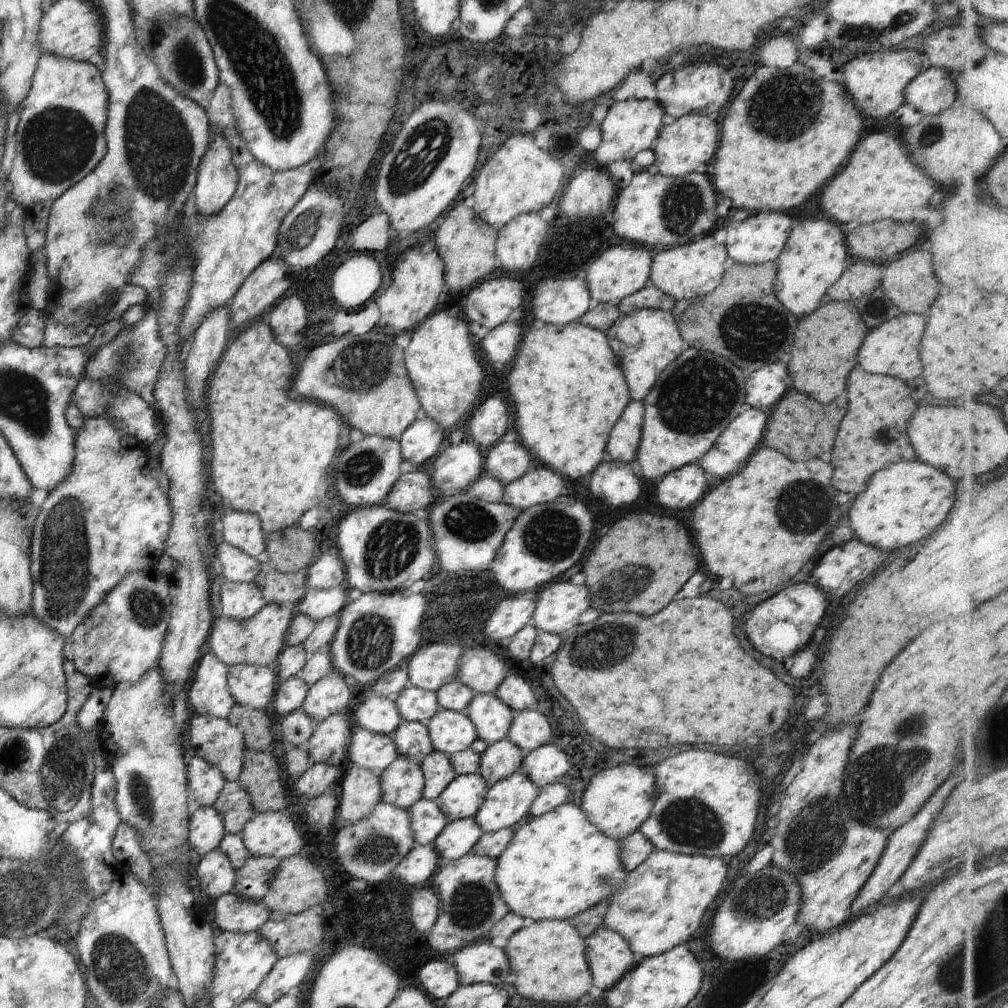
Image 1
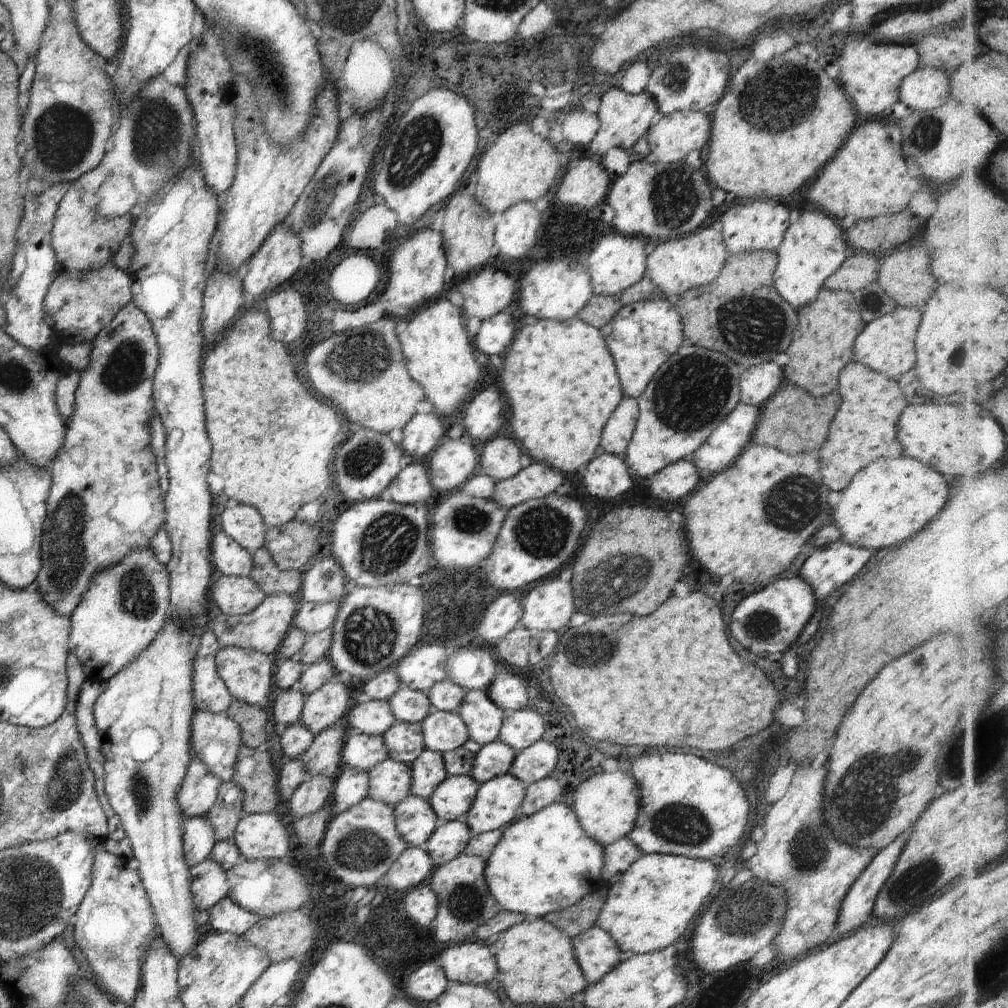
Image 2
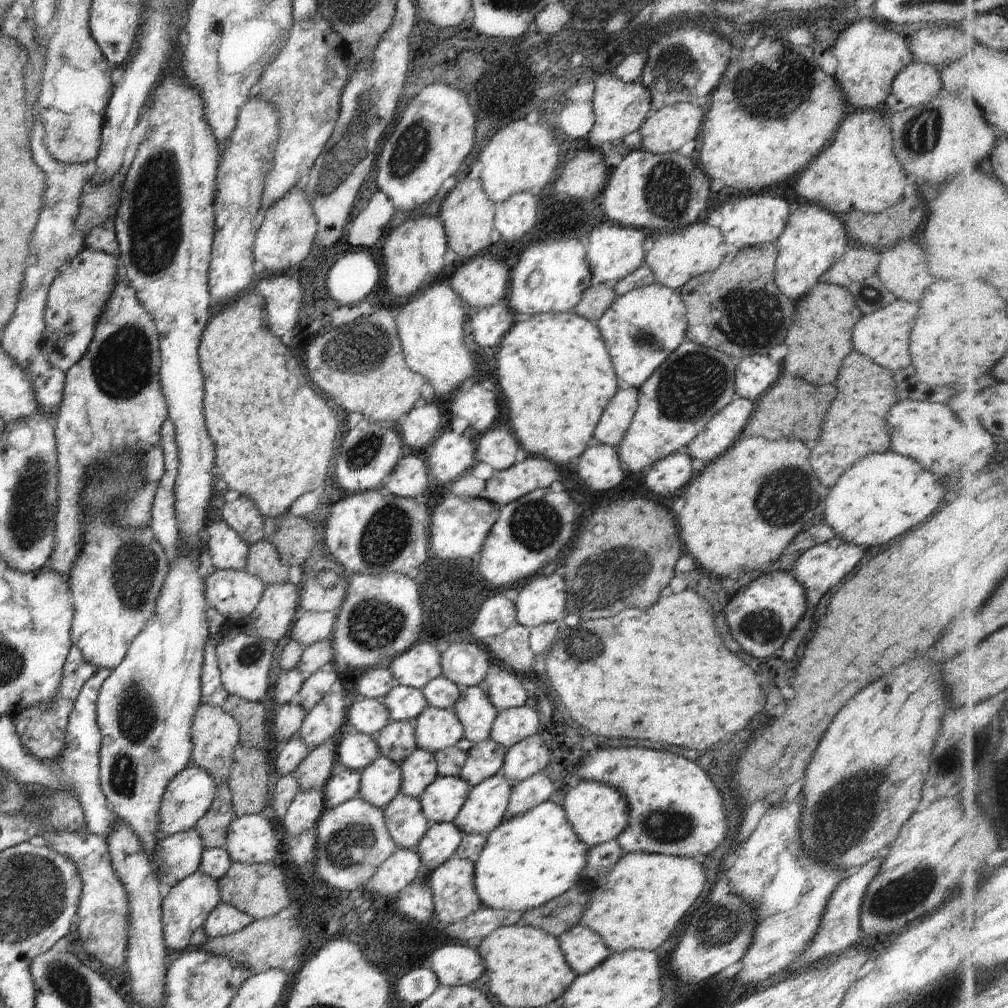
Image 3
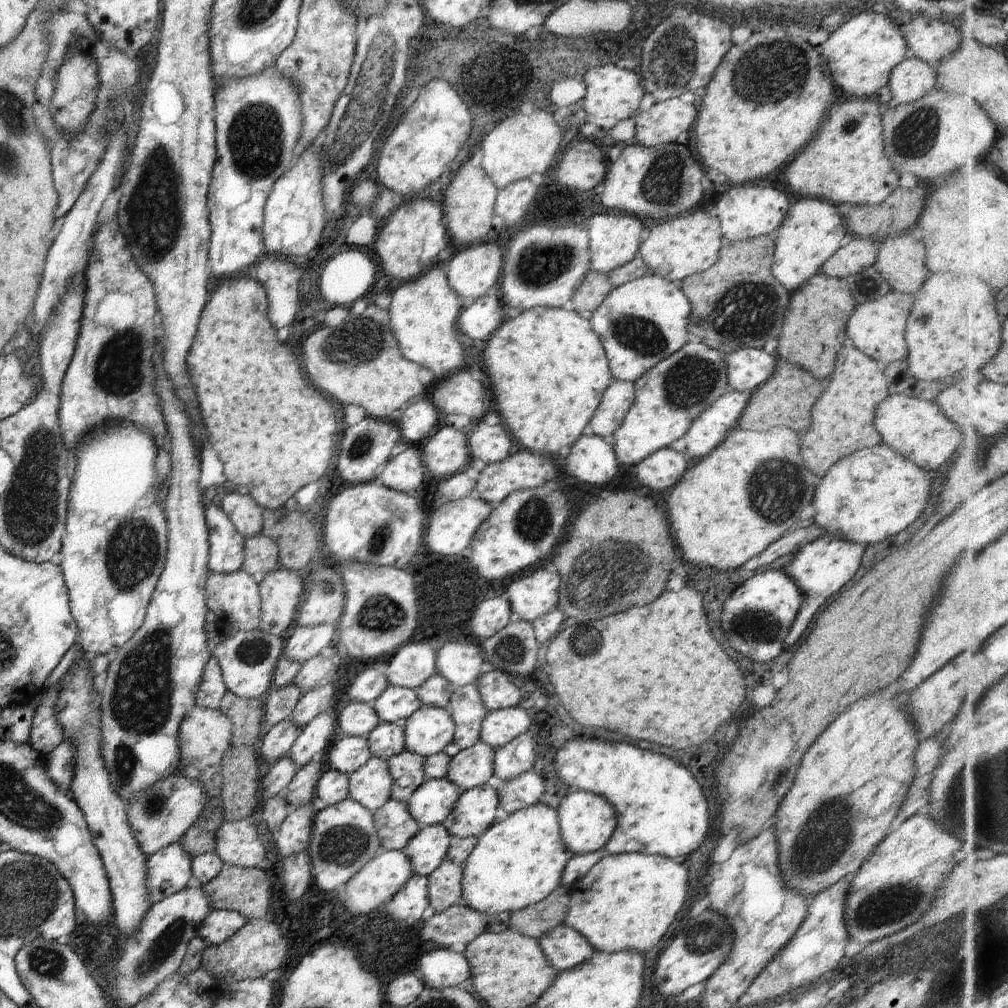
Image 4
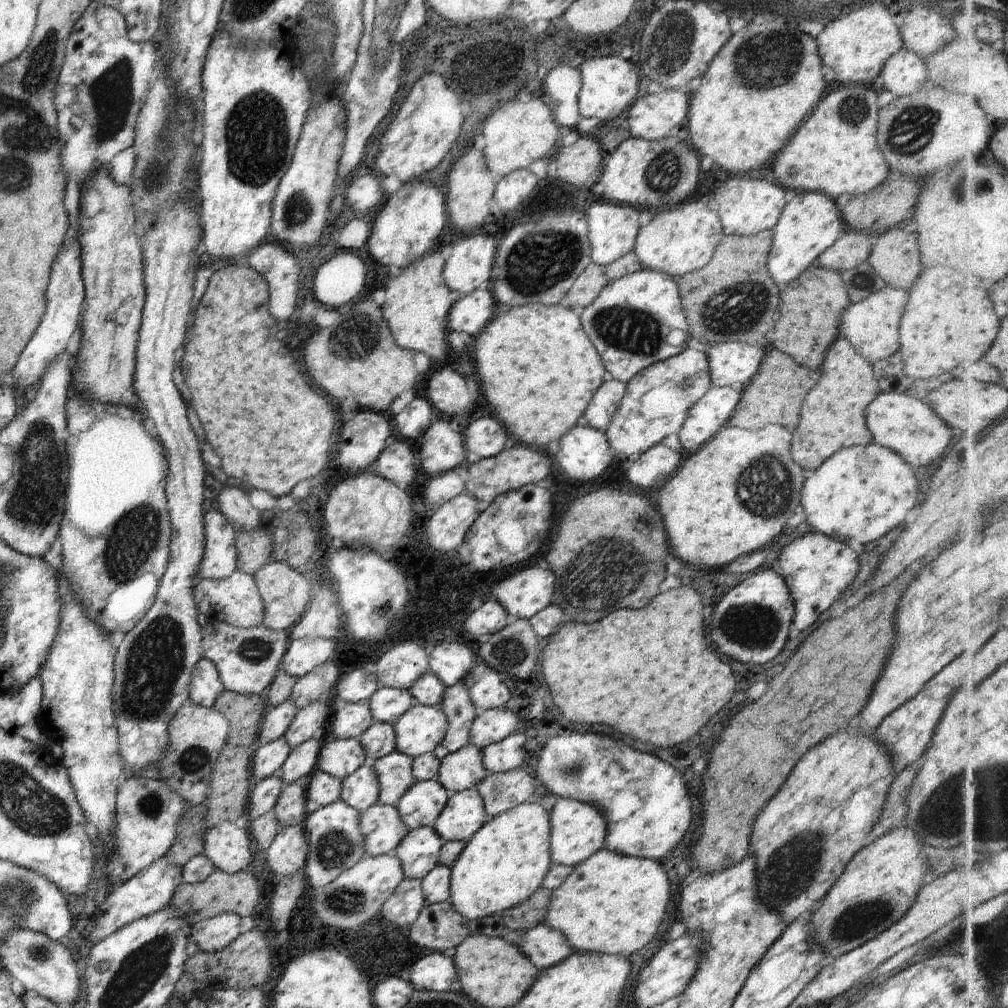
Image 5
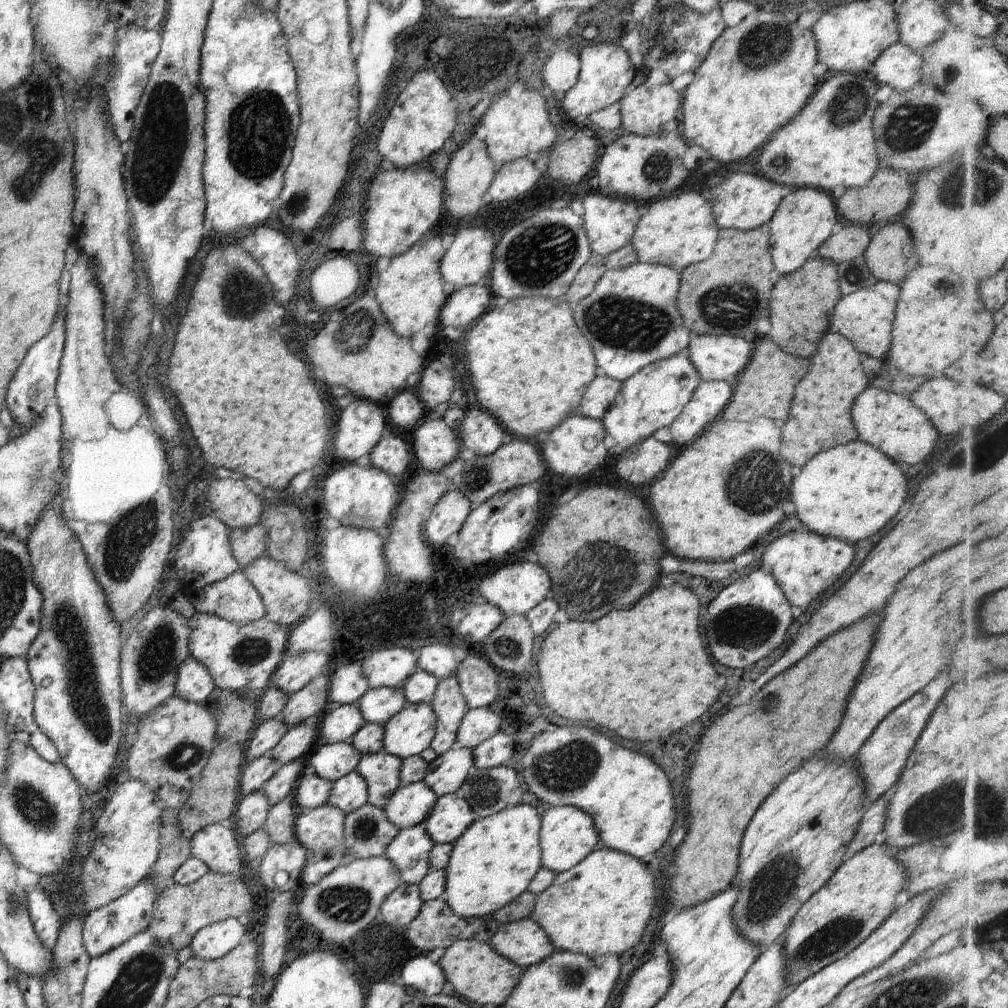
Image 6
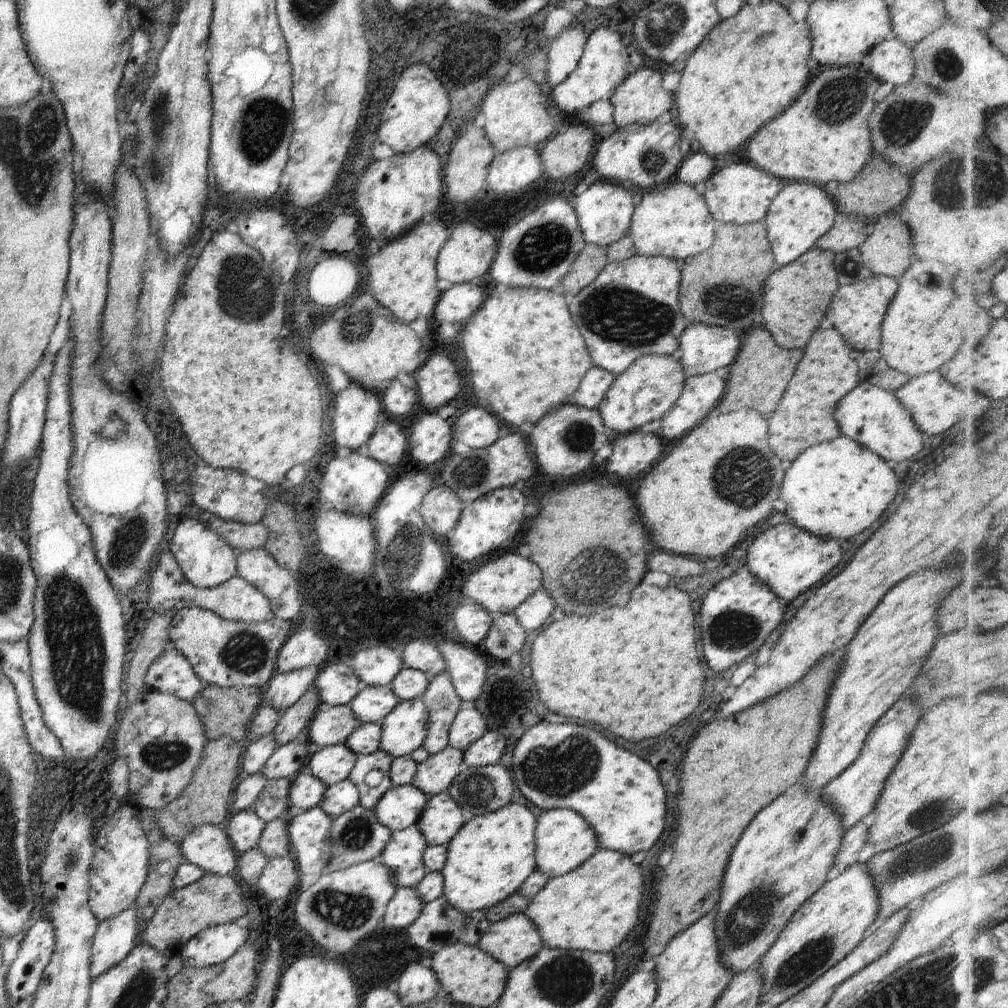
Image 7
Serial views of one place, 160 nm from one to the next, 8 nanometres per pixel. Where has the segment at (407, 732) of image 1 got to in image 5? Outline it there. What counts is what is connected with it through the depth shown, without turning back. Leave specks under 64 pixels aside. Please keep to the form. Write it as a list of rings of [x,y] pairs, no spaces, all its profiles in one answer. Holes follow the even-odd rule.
[[[374,722],[359,738],[368,760],[372,762],[396,751],[393,725]]]

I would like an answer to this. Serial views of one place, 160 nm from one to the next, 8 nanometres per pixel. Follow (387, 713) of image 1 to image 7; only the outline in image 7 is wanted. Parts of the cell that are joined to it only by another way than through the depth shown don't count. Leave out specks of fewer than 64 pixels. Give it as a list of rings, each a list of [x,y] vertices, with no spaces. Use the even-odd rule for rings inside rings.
[[[336,705],[328,710],[318,710],[306,728],[310,742],[327,747],[345,740],[362,724],[350,705]]]

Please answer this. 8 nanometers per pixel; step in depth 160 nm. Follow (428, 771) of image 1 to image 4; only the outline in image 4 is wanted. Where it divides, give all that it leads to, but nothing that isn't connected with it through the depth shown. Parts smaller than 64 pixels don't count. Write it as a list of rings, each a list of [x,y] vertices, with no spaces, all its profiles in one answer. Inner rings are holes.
[[[404,749],[400,754],[387,758],[393,786],[390,799],[406,803],[426,778],[423,773],[425,756]]]

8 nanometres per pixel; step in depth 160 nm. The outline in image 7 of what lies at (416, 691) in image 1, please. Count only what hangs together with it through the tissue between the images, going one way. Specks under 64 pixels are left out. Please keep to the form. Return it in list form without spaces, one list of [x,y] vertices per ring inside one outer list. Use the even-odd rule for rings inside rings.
[[[390,684],[383,687],[367,685],[349,702],[349,705],[362,723],[379,723],[400,701]]]

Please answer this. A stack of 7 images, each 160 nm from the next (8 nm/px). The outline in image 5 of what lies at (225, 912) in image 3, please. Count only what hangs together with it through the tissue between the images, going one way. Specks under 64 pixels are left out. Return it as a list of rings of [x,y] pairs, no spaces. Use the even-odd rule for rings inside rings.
[[[223,913],[207,920],[192,923],[190,937],[198,945],[199,951],[220,952],[242,934],[241,917],[233,913]]]

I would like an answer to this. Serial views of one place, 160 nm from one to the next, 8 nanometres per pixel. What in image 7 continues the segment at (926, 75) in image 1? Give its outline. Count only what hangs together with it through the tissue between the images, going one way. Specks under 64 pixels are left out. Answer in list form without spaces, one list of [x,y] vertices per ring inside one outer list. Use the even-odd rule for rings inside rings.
[[[898,38],[882,41],[867,54],[868,58],[871,56],[870,71],[880,83],[903,85],[914,77],[915,61],[910,47]]]

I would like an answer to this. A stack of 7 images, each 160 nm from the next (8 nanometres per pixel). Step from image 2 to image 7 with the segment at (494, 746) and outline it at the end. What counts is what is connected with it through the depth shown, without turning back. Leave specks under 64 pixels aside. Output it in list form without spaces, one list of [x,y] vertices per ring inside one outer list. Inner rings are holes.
[[[448,745],[417,764],[412,785],[429,797],[446,792],[464,766],[463,750]]]

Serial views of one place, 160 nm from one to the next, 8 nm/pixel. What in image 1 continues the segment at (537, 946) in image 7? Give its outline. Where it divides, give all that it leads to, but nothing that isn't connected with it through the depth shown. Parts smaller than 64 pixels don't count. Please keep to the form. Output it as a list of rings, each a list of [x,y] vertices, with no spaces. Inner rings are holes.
[[[606,926],[585,938],[585,954],[593,985],[604,991],[612,988],[643,957],[634,954],[626,940]]]

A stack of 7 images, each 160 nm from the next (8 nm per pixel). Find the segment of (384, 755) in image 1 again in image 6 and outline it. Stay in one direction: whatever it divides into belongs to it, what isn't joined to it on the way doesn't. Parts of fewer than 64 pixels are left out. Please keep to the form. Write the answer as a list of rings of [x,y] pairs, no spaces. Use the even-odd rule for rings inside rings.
[[[350,742],[328,743],[308,757],[309,770],[324,780],[336,783],[355,772],[362,754]]]

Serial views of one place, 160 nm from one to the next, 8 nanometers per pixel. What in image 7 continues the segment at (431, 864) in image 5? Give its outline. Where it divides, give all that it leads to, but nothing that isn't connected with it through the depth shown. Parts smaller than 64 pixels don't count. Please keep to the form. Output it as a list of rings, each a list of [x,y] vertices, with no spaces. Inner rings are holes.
[[[413,826],[408,827],[393,831],[388,844],[374,861],[391,868],[398,887],[415,888],[428,872],[423,861],[427,847],[422,833]]]

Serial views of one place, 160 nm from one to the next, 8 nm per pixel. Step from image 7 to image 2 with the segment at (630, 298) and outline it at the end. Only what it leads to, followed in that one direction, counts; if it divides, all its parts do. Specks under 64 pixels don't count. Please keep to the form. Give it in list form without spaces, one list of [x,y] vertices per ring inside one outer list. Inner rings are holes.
[[[644,299],[618,309],[601,328],[610,349],[624,394],[637,399],[670,356],[686,344],[683,322],[672,299]]]

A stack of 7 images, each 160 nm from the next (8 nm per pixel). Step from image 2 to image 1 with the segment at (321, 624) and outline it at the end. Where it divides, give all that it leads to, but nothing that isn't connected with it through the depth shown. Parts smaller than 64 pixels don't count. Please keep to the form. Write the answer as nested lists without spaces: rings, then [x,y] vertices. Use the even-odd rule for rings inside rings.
[[[345,586],[326,590],[307,587],[303,599],[295,606],[304,617],[316,623],[333,614],[339,613],[348,603],[348,589]]]

